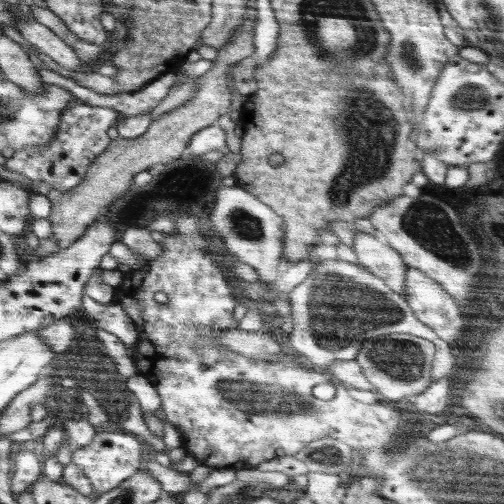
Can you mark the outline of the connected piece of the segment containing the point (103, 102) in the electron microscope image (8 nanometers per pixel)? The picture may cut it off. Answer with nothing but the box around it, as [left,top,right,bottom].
[37,67,176,117]

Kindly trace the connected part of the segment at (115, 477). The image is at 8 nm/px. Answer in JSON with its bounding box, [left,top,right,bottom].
[71,429,144,497]

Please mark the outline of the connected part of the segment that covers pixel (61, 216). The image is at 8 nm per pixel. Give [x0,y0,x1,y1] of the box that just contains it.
[34,2,258,257]

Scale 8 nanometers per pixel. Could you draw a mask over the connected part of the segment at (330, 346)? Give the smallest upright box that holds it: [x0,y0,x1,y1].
[288,260,439,368]

